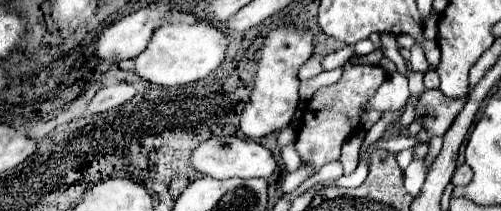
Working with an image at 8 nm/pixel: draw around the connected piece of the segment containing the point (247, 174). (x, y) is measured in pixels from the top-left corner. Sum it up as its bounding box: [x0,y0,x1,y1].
[190,135,276,179]

